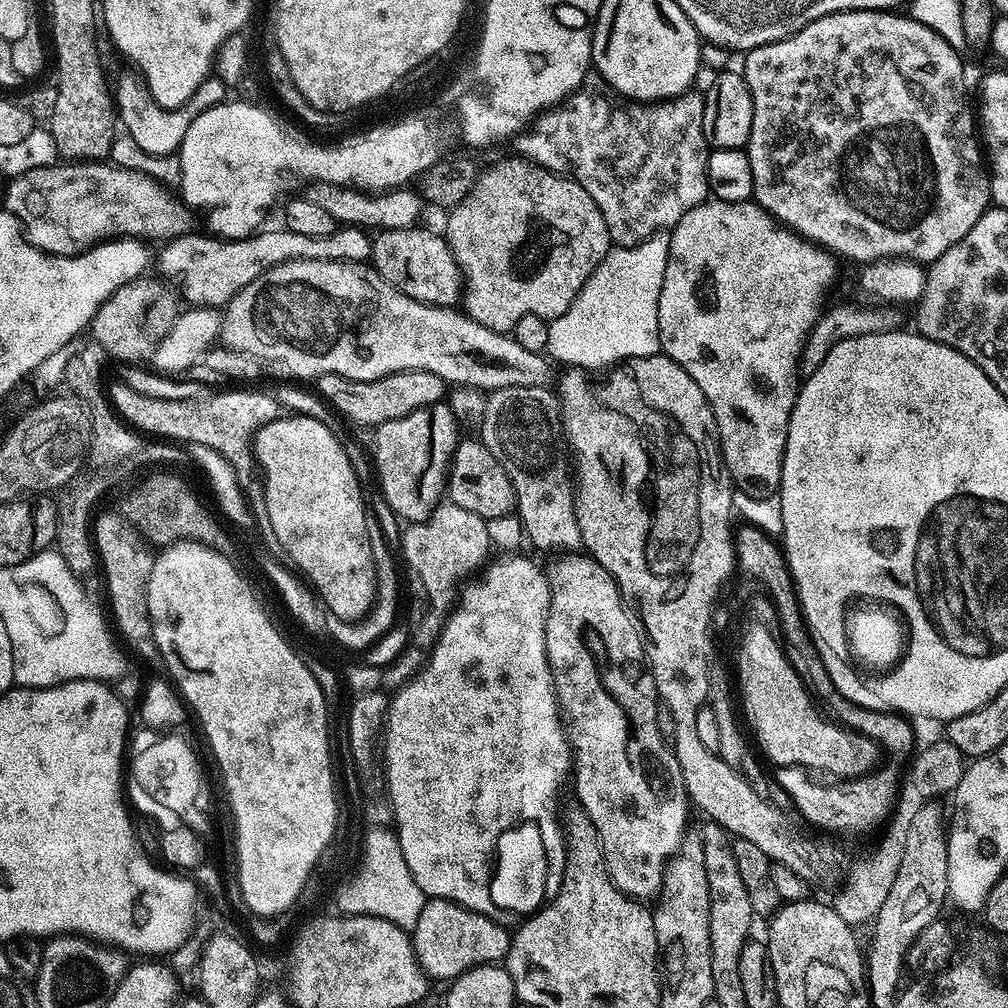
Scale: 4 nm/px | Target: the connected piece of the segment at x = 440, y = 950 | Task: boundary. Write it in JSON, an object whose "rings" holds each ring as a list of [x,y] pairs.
{"rings":[[[432,898],[425,903],[415,928],[411,929],[412,948],[433,981],[451,982],[474,966],[500,962],[507,957],[512,936],[496,920],[449,900]]]}

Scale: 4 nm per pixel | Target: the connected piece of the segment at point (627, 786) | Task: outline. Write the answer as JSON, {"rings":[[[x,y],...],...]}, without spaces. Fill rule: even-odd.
{"rings":[[[574,768],[574,784],[576,780],[576,796],[580,799],[579,807],[590,818],[594,830],[600,839],[604,851],[604,861],[608,867],[608,876],[614,886],[625,896],[633,900],[648,902],[652,895],[659,893],[664,887],[664,874],[672,859],[680,851],[681,844],[686,839],[684,827],[688,824],[690,804],[682,802],[660,802],[646,782],[638,782],[636,772],[622,772],[626,776],[598,776],[592,772],[584,772],[582,768]]]}

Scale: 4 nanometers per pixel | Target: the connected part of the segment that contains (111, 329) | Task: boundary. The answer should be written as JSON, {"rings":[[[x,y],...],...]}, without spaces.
{"rings":[[[145,274],[139,280],[123,284],[117,292],[110,294],[110,298],[106,298],[106,302],[102,302],[96,317],[92,319],[91,339],[111,359],[113,356],[116,362],[151,361],[182,313],[181,297],[172,293],[170,285],[163,284],[160,280],[151,280],[150,277],[151,275]]]}

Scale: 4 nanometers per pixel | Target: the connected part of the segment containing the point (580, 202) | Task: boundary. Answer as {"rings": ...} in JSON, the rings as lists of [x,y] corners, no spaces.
{"rings":[[[515,159],[500,160],[489,172],[481,171],[476,185],[473,186],[468,196],[447,213],[448,225],[442,228],[449,249],[460,267],[463,311],[474,322],[478,322],[495,332],[505,334],[511,333],[513,326],[518,322],[518,318],[526,318],[526,314],[540,316],[549,322],[557,320],[562,314],[566,314],[566,310],[574,302],[574,298],[582,290],[582,286],[586,286],[588,277],[592,276],[596,269],[596,264],[592,262],[584,268],[584,204],[586,209],[594,209],[594,198],[590,198],[590,194],[586,194],[582,190],[582,186],[578,186],[578,182],[574,182],[566,176],[559,176],[556,172],[546,170],[534,163],[533,160]]]}

